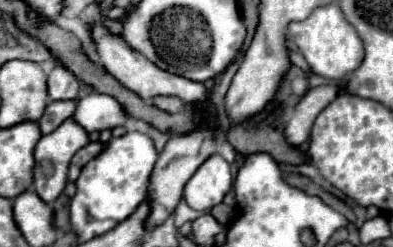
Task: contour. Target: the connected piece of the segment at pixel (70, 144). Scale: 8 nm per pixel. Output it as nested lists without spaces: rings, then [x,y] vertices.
[[[67,118],[57,130],[51,134],[45,134],[37,146],[35,146],[35,192],[41,196],[43,202],[51,204],[57,200],[57,196],[65,190],[67,186],[67,172],[69,172],[69,162],[75,156],[77,150],[89,144],[89,134],[75,122],[75,118]]]

